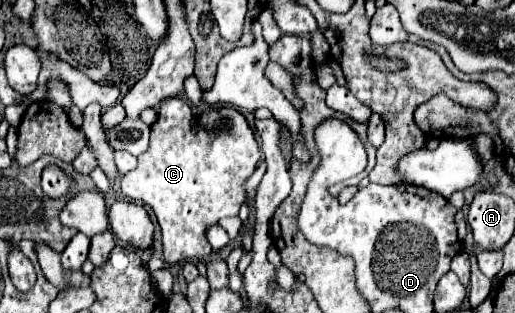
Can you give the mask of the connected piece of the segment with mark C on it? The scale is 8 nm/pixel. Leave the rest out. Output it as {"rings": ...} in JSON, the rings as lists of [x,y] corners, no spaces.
{"rings":[[[175,97],[175,99],[163,101],[159,109],[159,119],[151,125],[149,149],[139,155],[137,169],[129,171],[121,179],[121,191],[125,197],[137,199],[153,209],[161,225],[163,253],[169,265],[175,265],[193,257],[207,257],[211,253],[211,245],[205,239],[205,229],[209,225],[215,225],[223,217],[233,217],[239,213],[239,207],[245,201],[245,181],[253,175],[261,159],[261,151],[253,137],[253,131],[249,129],[245,117],[239,111],[231,107],[221,107],[221,109],[211,109],[203,115],[197,115],[199,119],[197,133],[191,133],[191,125],[189,125],[191,115],[193,111],[183,99]]]}

